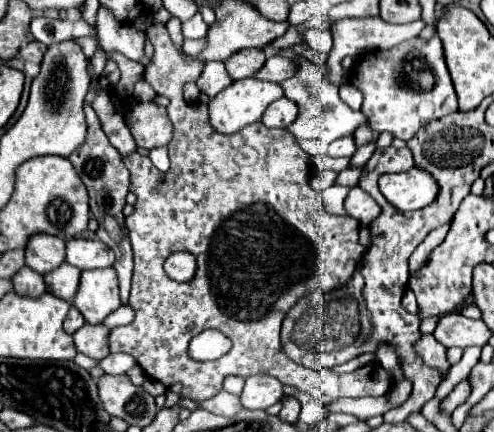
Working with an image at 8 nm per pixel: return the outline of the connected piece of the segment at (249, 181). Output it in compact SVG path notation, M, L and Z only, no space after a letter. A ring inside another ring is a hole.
M151 25L147 29L147 37L155 47L155 55L145 67L143 77L151 83L155 93L167 95L171 101L167 105L169 119L175 127L173 139L167 145L171 169L169 173L161 173L151 165L149 157L141 157L139 153L121 155L123 165L131 171L129 189L137 195L133 213L125 219L135 255L129 297L129 305L135 311L135 319L131 325L117 327L111 331L111 353L131 355L143 367L149 379L163 383L167 389L175 383L181 383L181 395L193 401L203 401L217 395L227 375L249 377L257 373L273 375L283 385L303 389L325 405L331 405L335 399L343 397L385 395L393 385L393 377L387 369L367 365L347 375L307 369L303 365L293 363L281 351L279 341L281 321L285 313L277 309L277 301L281 299L281 295L285 295L285 291L305 287L311 293L313 289L321 287L329 293L337 285L345 285L351 279L357 263L365 253L365 247L359 243L359 223L353 217L333 217L323 213L319 193L309 183L309 155L299 149L295 137L287 129L267 129L263 123L253 123L241 129L241 133L217 133L209 125L209 107L191 105L183 99L183 85L187 81L197 81L203 63L199 59L185 61L185 55L181 55L173 47L165 25ZM175 251L189 251L197 259L197 273L189 283L175 283L163 271L165 259ZM205 329L217 329L225 333L233 341L233 347L217 361L191 361L187 353L189 341Z

